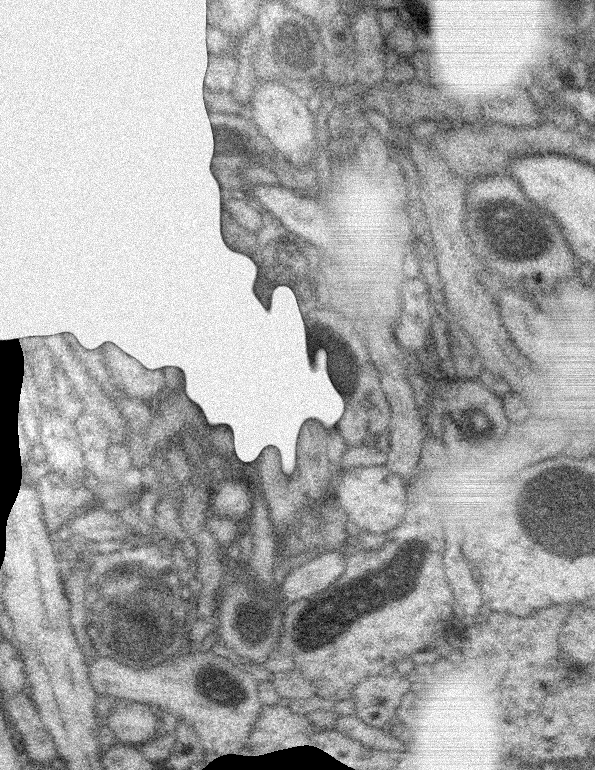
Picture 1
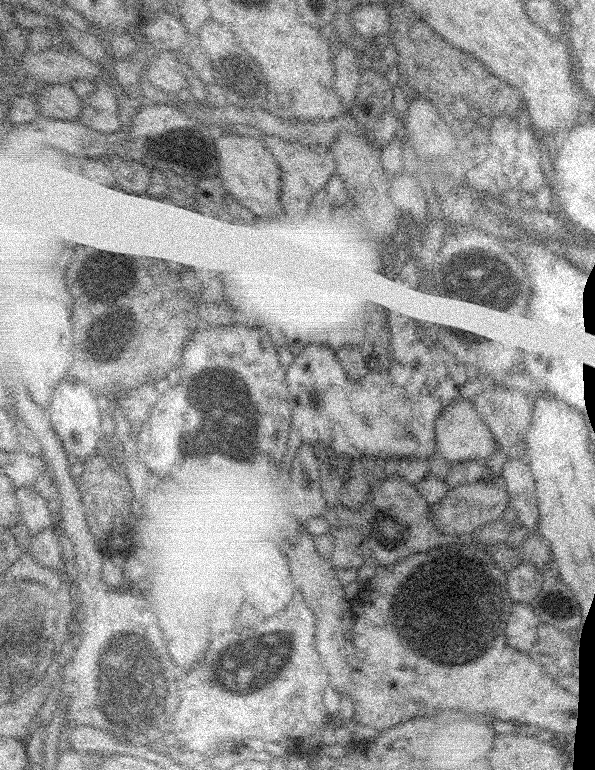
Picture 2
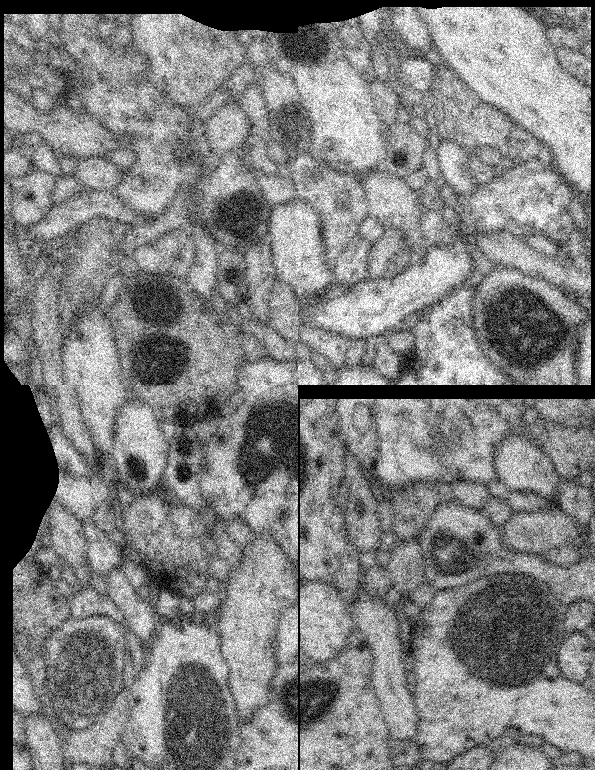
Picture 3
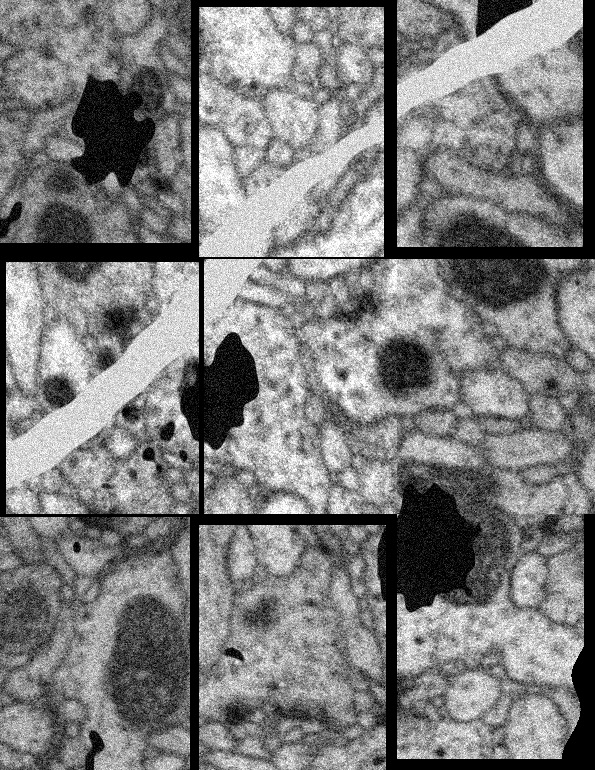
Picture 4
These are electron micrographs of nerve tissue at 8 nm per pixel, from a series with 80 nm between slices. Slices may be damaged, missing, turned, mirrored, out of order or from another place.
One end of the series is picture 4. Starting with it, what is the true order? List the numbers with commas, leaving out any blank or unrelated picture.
4, 3, 2, 1

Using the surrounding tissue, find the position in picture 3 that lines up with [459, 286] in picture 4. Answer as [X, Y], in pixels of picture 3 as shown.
[496, 343]

